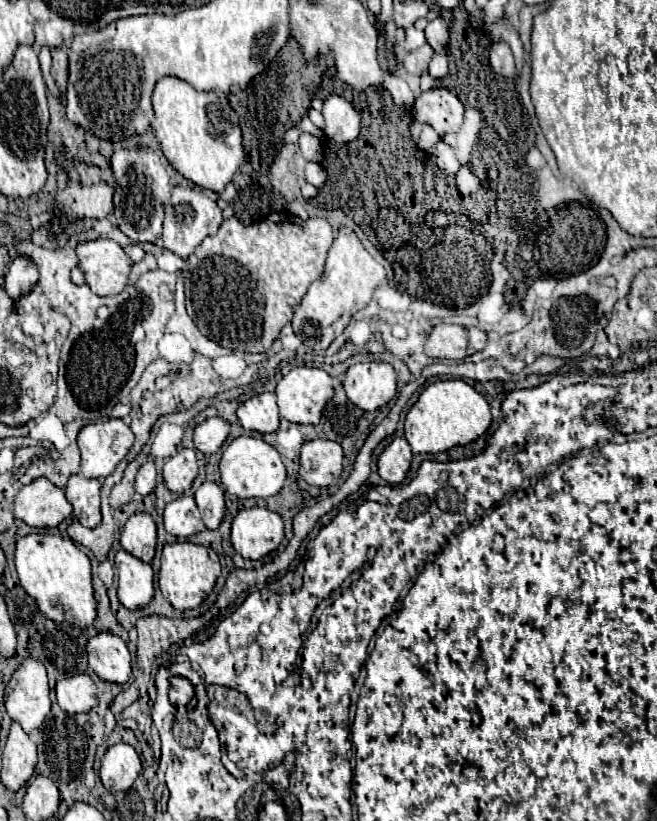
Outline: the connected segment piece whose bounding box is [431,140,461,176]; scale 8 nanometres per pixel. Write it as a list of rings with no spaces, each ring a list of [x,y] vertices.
[[[439,140],[439,144],[433,150],[433,160],[437,162],[437,166],[447,174],[447,176],[455,176],[461,168],[461,164],[455,158],[455,150],[451,146],[447,146],[443,140]]]

